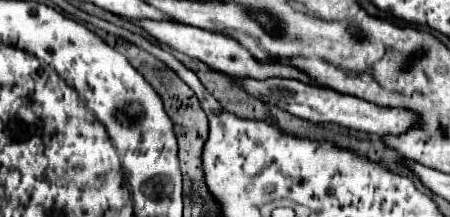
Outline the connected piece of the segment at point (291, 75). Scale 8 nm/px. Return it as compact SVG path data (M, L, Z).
M132 21L134 25L146 29L152 37L156 37L158 41L168 43L170 47L182 51L184 55L204 61L206 65L210 65L212 69L218 69L226 75L232 77L250 77L250 79L270 79L270 77L284 77L284 79L296 79L308 85L316 85L304 71L292 67L292 65L284 65L284 63L276 63L276 61L256 61L244 47L240 47L236 41L232 41L230 37L222 37L216 33L208 33L204 29L196 29L196 27L188 27L188 25L180 25L180 23L168 23L168 21Z

